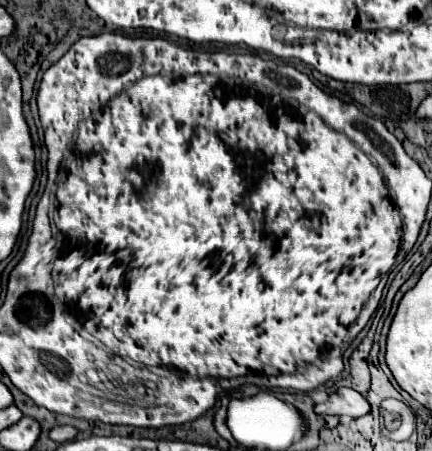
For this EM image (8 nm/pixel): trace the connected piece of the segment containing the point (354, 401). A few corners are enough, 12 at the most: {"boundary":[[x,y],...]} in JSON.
{"boundary":[[341,387],[329,401],[315,405],[317,413],[363,417],[369,401]]}

